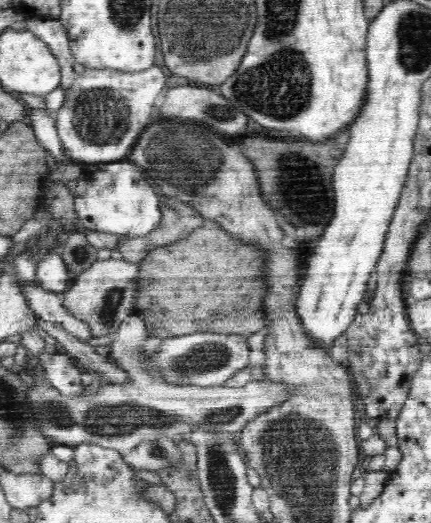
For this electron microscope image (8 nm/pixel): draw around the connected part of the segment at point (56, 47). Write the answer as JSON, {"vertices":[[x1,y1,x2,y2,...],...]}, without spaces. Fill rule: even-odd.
{"vertices":[[33,17,27,19,27,28,31,33,44,40,50,51,58,57,62,69,61,87,66,90,75,82,77,74,73,71,74,56,71,54,70,40,58,19]]}

